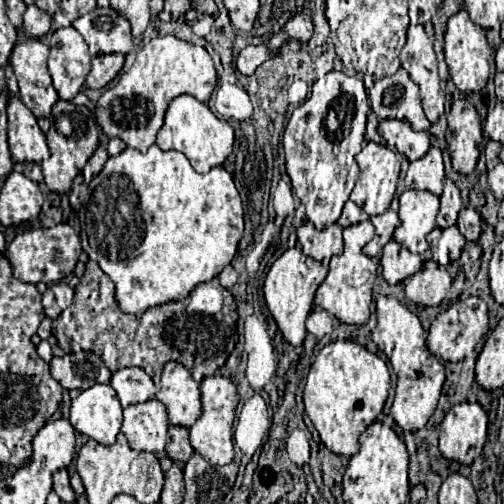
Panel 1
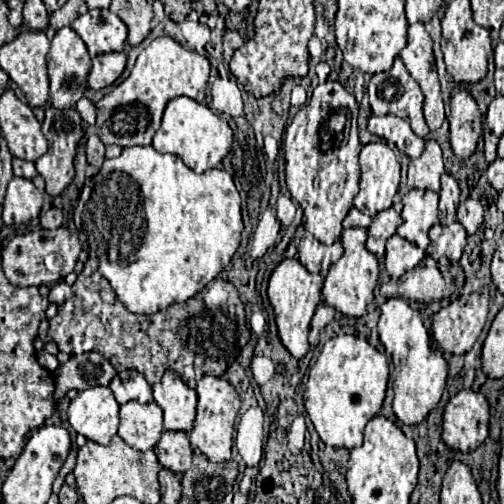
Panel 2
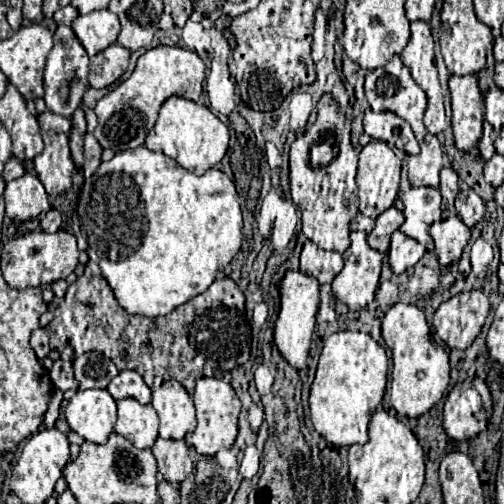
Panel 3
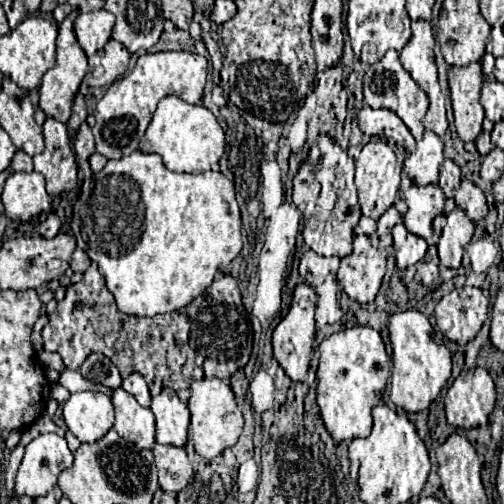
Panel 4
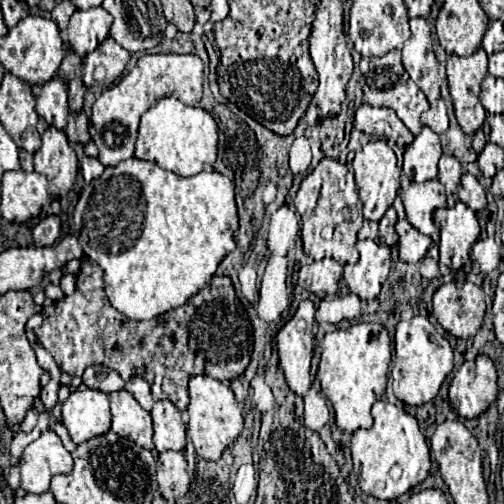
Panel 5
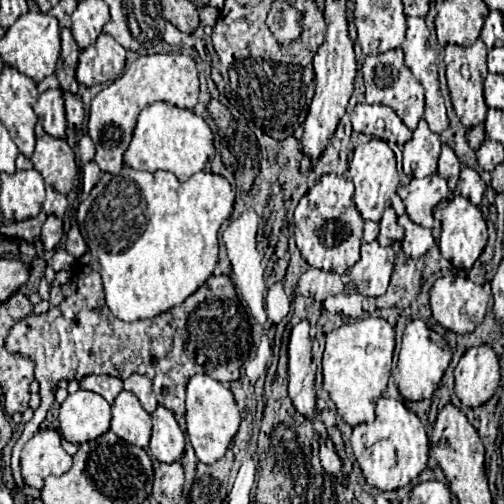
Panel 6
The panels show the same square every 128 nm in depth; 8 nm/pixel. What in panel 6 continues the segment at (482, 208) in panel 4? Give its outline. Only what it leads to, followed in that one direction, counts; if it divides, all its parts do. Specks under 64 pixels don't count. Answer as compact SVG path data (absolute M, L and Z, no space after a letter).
M462 166L460 170L460 180L458 180L458 188L460 188L460 194L466 196L472 204L480 204L482 200L482 194L484 194L484 182L480 178L480 174L474 170L474 168L468 168L468 166Z

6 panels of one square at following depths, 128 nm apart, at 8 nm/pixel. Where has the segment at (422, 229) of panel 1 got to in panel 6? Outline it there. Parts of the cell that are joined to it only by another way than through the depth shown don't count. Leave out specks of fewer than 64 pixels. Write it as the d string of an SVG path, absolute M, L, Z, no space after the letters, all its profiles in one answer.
M438 174L426 176L426 178L412 178L408 184L408 196L404 198L406 214L410 216L412 222L432 228L434 218L432 218L432 208L448 196L448 186L446 180L440 178Z

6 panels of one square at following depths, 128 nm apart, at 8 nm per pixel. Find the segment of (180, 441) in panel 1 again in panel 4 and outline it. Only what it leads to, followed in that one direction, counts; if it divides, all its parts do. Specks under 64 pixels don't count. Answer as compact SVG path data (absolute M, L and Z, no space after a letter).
M156 444L152 452L156 458L160 488L164 492L176 492L176 494L182 492L194 474L184 448Z

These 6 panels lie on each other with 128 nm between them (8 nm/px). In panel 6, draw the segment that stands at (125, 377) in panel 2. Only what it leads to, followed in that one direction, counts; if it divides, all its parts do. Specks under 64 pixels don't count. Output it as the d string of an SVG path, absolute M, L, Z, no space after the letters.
M132 374L130 378L124 380L124 390L132 392L138 396L142 408L152 414L158 406L158 400L156 400L156 394L152 390L152 382L146 378L146 376L140 376L140 374Z

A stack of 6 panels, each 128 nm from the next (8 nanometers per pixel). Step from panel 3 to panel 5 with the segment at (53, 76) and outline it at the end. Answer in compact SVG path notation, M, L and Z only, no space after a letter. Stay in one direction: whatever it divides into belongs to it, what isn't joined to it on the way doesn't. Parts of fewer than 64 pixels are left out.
M52 78L42 86L40 96L36 98L36 112L48 122L48 126L60 130L66 128L68 98L66 98L66 84L60 78Z

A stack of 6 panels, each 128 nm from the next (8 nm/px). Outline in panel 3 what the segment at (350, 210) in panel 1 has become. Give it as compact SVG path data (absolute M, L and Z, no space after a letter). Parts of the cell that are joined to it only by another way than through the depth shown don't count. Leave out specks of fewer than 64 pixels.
M358 214L358 216L352 220L350 228L352 228L352 230L364 230L364 232L370 232L370 230L374 228L374 220L372 220L372 218L366 218L366 216L362 216L362 214Z

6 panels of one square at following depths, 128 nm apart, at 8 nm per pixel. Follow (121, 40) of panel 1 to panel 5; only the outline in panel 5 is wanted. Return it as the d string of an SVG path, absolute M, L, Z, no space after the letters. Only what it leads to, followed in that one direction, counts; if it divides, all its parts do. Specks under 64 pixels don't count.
M102 6L76 10L68 24L68 36L70 36L68 42L74 48L74 52L80 58L84 58L108 36L110 26L112 26L112 16Z

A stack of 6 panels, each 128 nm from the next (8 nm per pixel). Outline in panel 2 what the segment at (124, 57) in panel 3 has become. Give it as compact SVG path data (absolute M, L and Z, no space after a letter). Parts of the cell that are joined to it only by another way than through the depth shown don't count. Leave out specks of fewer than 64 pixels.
M108 52L92 58L92 70L88 74L88 86L102 90L112 86L126 68L126 52Z

